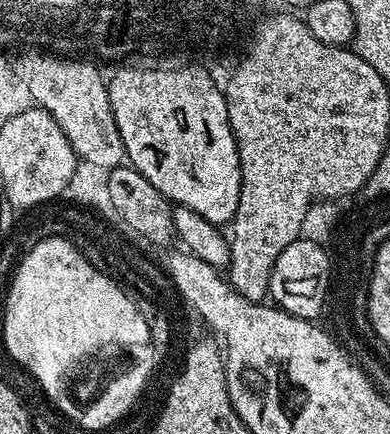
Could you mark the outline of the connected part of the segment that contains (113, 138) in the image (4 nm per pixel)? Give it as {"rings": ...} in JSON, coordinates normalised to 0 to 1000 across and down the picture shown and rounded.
{"rings":[[[67,120],[41,143],[41,159],[79,214],[85,242],[121,253],[144,286],[154,286],[203,366],[287,394],[315,380],[323,343],[318,323],[308,323],[308,295],[297,295],[297,267],[287,267],[287,240],[272,210],[277,189],[236,145],[197,141],[205,138],[190,129]]]}

